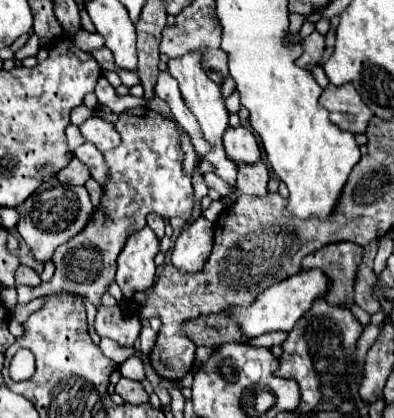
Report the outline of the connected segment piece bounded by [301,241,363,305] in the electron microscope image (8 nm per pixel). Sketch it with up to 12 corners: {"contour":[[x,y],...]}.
{"contour":[[339,241],[309,253],[301,269],[329,279],[329,305],[353,301],[363,247]]}

